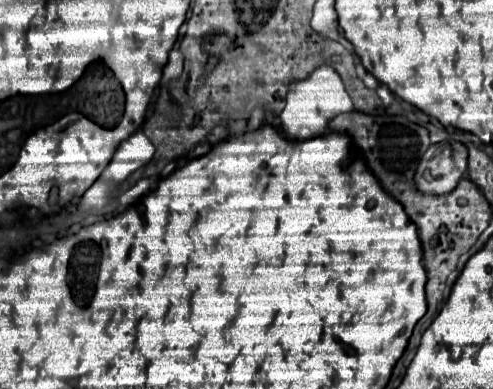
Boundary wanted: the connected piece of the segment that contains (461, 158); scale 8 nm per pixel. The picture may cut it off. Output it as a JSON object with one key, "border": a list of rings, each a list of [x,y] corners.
{"border":[[[455,140],[431,146],[415,172],[415,186],[423,194],[449,194],[467,170],[467,148]]]}

